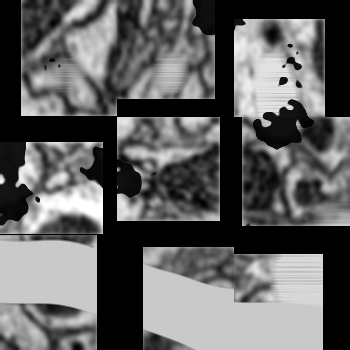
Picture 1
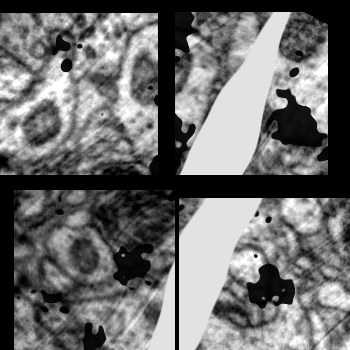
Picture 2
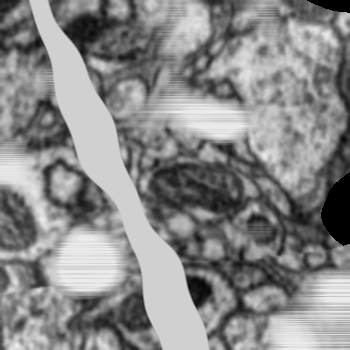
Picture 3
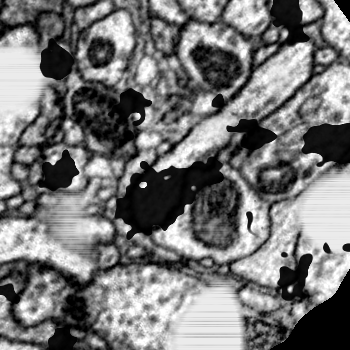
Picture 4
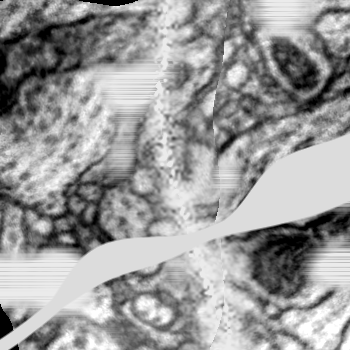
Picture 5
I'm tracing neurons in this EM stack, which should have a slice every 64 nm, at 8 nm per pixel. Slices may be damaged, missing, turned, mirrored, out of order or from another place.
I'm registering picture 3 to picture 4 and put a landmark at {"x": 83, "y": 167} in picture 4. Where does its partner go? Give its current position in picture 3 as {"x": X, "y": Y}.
{"x": 178, "y": 136}

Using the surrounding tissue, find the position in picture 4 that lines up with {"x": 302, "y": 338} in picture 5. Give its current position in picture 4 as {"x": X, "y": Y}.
{"x": 253, "y": 282}

